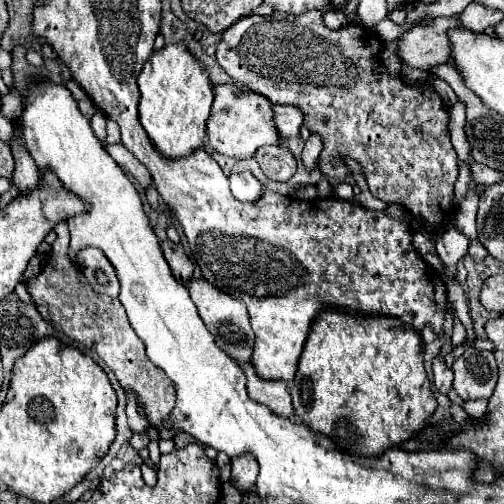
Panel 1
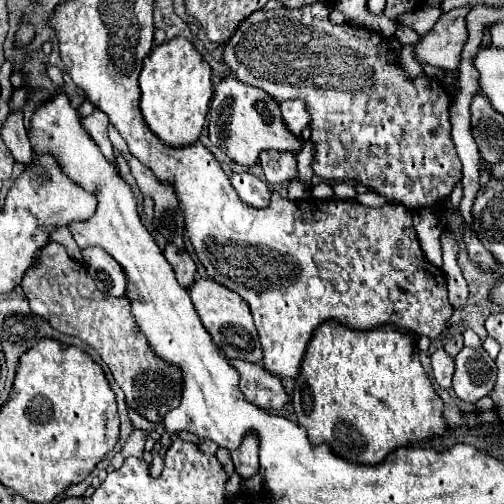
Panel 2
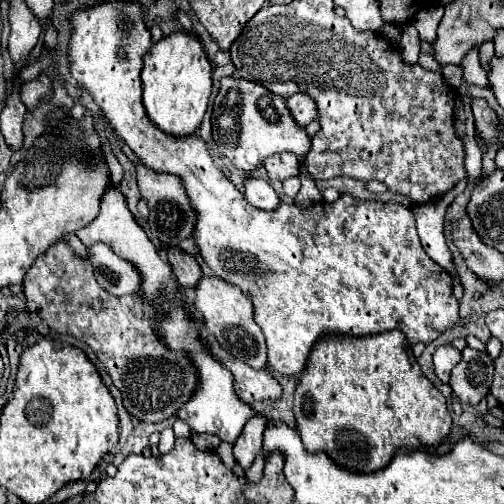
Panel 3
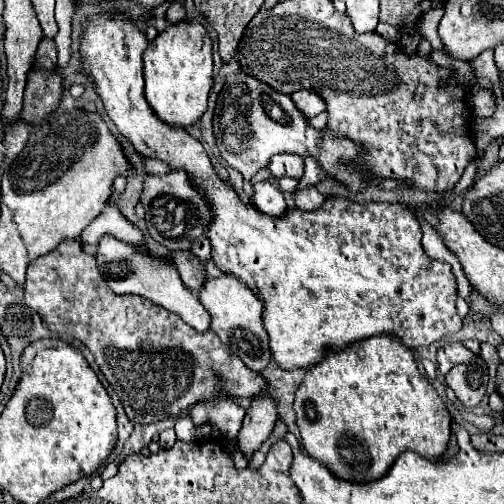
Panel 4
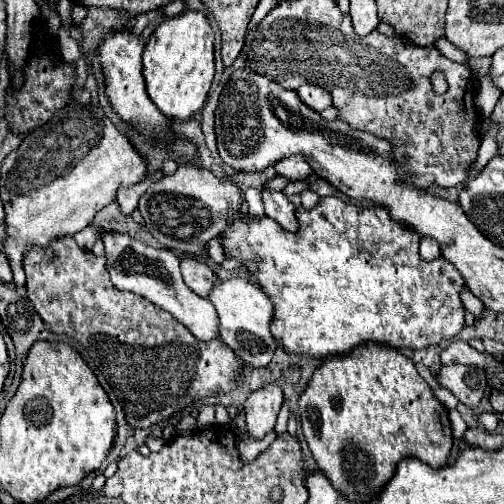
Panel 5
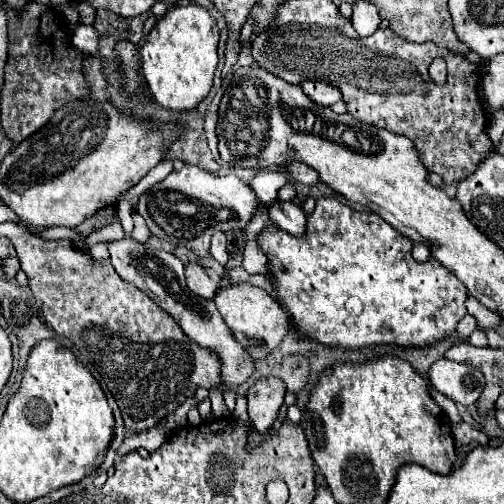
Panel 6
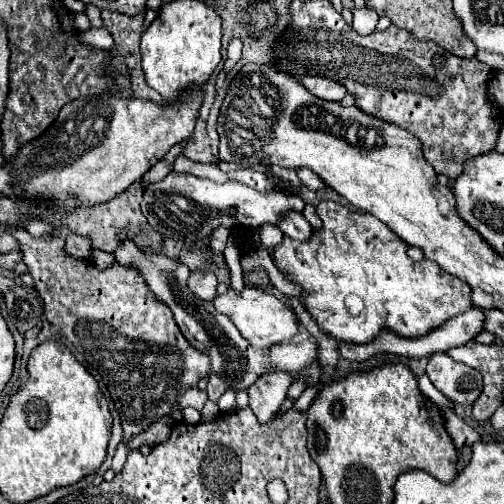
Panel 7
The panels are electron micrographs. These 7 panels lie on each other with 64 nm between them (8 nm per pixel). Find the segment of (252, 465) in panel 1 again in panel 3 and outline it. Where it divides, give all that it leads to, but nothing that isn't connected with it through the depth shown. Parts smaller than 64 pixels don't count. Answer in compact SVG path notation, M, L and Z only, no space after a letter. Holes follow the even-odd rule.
M254 416L252 420L248 420L244 432L240 434L240 440L234 444L236 464L240 464L244 472L252 466L254 458L256 458L258 452L262 450L264 424L266 424L266 418L264 418L264 416Z

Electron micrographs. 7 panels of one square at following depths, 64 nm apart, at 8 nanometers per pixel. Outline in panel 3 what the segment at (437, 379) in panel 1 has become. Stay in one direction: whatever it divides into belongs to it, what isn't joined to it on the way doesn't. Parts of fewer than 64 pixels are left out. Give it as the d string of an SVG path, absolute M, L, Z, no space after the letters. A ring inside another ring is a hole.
M440 346L434 352L434 372L440 378L440 382L448 384L450 382L450 372L460 360L460 350L454 350L452 346Z

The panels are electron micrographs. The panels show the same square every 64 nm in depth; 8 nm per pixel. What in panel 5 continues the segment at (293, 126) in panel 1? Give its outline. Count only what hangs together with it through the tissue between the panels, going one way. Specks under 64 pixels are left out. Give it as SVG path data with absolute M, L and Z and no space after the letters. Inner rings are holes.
M306 84L304 88L298 88L296 94L298 94L298 98L300 98L308 108L312 108L314 112L322 112L322 110L326 110L326 108L330 106L328 94L326 94L324 90L316 88L316 86Z

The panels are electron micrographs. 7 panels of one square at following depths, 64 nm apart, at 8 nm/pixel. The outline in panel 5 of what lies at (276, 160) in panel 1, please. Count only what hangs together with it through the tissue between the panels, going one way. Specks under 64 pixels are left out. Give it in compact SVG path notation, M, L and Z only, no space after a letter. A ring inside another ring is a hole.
M288 156L288 158L282 158L282 160L278 160L276 164L274 164L274 170L276 170L276 174L280 174L280 176L286 176L288 180L304 180L310 172L312 172L312 168L310 168L310 164L302 158L302 156Z

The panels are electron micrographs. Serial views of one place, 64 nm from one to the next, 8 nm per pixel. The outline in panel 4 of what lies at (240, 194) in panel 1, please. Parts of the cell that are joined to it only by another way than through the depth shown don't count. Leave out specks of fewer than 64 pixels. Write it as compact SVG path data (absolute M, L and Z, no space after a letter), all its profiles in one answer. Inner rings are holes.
M256 182L252 186L252 202L260 212L270 216L278 216L280 212L284 212L284 208L288 208L282 192L270 182Z

